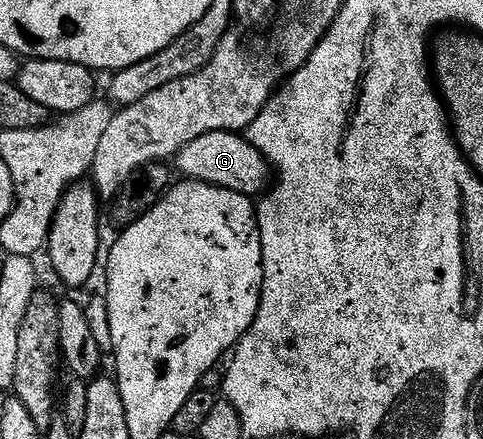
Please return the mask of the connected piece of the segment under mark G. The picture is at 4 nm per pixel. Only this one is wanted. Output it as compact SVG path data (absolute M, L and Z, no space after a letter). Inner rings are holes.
M214 131L189 141L174 156L174 166L184 180L208 183L214 187L224 187L248 197L259 197L268 190L273 172L266 157L242 134L233 131ZM176 163L176 164L175 164Z

